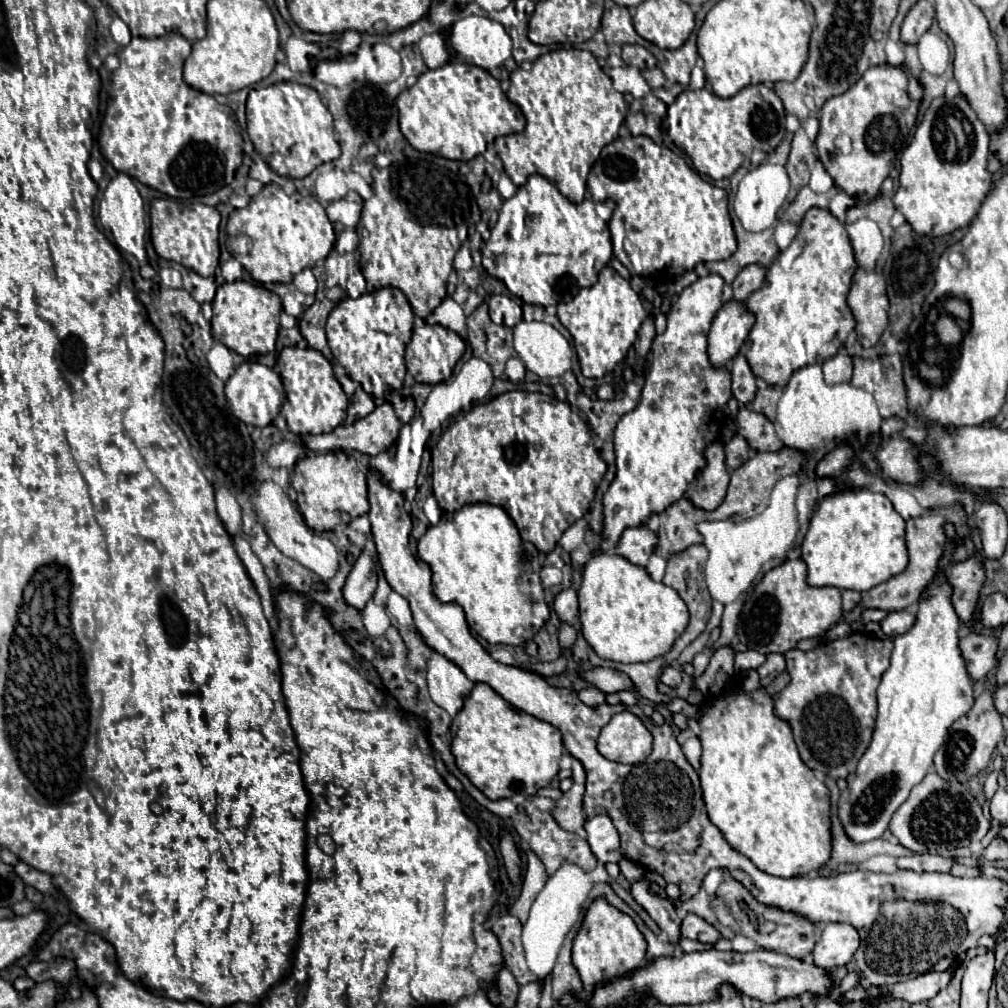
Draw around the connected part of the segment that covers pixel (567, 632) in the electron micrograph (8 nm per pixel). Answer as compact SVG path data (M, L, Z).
M561 623L559 627L559 644L563 649L569 649L573 643L575 643L575 637L577 637L577 631L567 625L567 623Z

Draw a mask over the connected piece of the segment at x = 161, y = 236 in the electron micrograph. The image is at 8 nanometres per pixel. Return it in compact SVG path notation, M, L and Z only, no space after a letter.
M155 199L151 203L150 240L159 257L177 261L183 267L199 273L201 277L209 277L215 273L219 265L219 221L221 215L215 207L193 203L183 205L175 199Z

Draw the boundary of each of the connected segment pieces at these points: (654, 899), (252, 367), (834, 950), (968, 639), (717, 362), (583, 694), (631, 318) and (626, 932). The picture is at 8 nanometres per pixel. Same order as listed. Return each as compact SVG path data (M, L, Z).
M639 879L639 881L631 883L631 895L649 913L649 917L669 935L669 941L677 943L679 937L681 937L679 935L681 917L675 913L673 903L665 897L659 897L657 893L653 893L649 889L647 879Z
M245 361L235 369L231 379L225 383L225 395L231 401L231 411L237 419L241 419L247 425L267 427L277 417L283 405L285 389L281 377L271 367L265 367L257 361Z
M827 923L821 933L821 941L815 943L813 963L819 969L831 971L839 965L847 965L859 947L859 935L849 923Z
M969 631L959 639L959 651L971 679L983 679L991 669L995 669L997 647L999 639L995 635L981 635L977 631Z
M729 299L723 303L709 331L709 359L715 367L727 365L739 353L753 323L755 315L743 301Z
M585 687L585 689L581 689L579 691L579 699L585 703L585 705L589 705L589 707L597 707L597 705L601 705L601 703L605 703L605 693L603 691L599 691L597 687Z
M603 267L599 281L593 287L581 289L569 303L557 305L557 317L573 335L583 375L601 379L625 359L629 347L637 339L641 323L647 319L647 313L629 281L623 279L613 267Z
M597 897L589 905L583 925L573 939L571 957L587 991L591 983L603 983L603 979L615 979L615 975L625 975L627 971L641 967L645 963L645 949L645 937L637 929L635 921L613 905L609 905L605 897Z

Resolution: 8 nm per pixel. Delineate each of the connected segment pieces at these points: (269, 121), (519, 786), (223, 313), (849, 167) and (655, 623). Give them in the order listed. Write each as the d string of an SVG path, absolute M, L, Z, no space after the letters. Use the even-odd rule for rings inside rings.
M275 83L253 89L247 97L247 133L267 165L277 175L291 179L307 177L321 163L341 155L329 109L321 103L315 89L299 83Z
M477 683L471 689L463 709L451 723L451 731L451 751L457 767L493 801L513 797L515 793L531 797L541 787L547 787L559 771L559 759L563 753L559 729L511 707L485 683Z
M233 281L217 289L217 295L211 305L213 305L211 331L215 341L223 343L225 347L243 357L263 355L275 349L275 339L279 331L279 313L281 313L281 299L275 293L267 291L257 283Z
M893 65L869 67L863 77L845 93L827 99L819 115L821 133L815 141L815 147L819 161L827 167L827 173L835 179L837 187L849 195L861 195L867 199L879 193L883 179L889 175L891 163L903 149L905 133L909 135L905 121L905 111L909 107L913 107L913 101L907 95L907 73L903 67ZM837 135L851 137L853 149L849 155L843 155L839 149L835 149Z
M601 553L587 561L585 571L583 571L583 583L577 595L579 595L583 637L601 659L609 659L617 663L651 661L659 655L665 655L671 649L671 643L675 643L675 639L687 627L687 619L689 619L687 605L683 603L679 593L673 587L653 581L643 567L629 563L617 553Z

